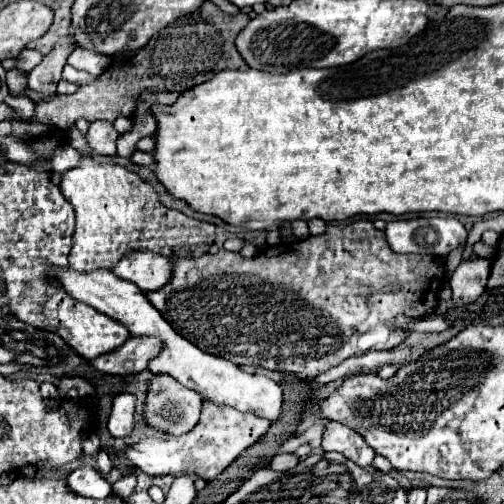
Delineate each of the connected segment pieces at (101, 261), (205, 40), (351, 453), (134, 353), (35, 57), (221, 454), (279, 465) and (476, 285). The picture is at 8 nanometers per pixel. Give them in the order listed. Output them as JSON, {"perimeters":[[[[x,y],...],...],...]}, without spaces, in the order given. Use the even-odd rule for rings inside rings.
{"perimeters":[[[[81,156],[77,168],[61,176],[61,194],[75,210],[73,246],[69,266],[79,272],[111,268],[129,252],[155,252],[167,258],[201,256],[215,242],[215,226],[205,220],[193,220],[179,210],[165,208],[153,184],[121,164],[101,162],[95,156]]],[[[205,2],[197,12],[179,18],[175,24],[185,24],[179,28],[179,32],[155,36],[153,42],[149,42],[145,48],[137,50],[129,62],[121,66],[121,70],[107,68],[97,82],[81,86],[73,94],[55,94],[49,96],[35,106],[35,114],[29,120],[23,122],[41,122],[53,128],[67,130],[73,126],[79,118],[85,118],[89,124],[95,120],[109,120],[115,122],[119,116],[131,118],[139,94],[145,90],[151,92],[185,92],[191,86],[201,84],[205,78],[211,78],[223,68],[241,68],[245,60],[235,48],[235,38],[243,30],[243,26],[249,24],[247,14],[239,14],[237,18],[227,16],[221,12],[213,2]]],[[[341,422],[327,424],[321,446],[325,452],[335,450],[359,466],[371,464],[373,456],[375,456],[375,450],[371,446],[367,446],[367,442],[361,438],[361,434],[357,434],[357,430],[345,426]]],[[[129,338],[121,348],[95,358],[91,364],[105,374],[137,374],[147,370],[153,356],[161,352],[159,338]]],[[[25,48],[25,50],[19,54],[19,70],[29,72],[31,68],[35,68],[35,66],[41,62],[41,58],[43,58],[41,52],[37,52],[37,50],[27,50],[27,48]]],[[[205,400],[201,418],[189,434],[181,434],[173,438],[173,434],[163,434],[161,438],[147,438],[133,446],[127,446],[125,454],[129,462],[141,468],[149,476],[177,476],[177,474],[195,474],[203,480],[213,480],[219,472],[223,472],[235,458],[239,458],[245,450],[249,450],[255,442],[267,434],[271,422],[259,418],[255,414],[243,414],[233,410],[231,406],[217,406],[215,402]]],[[[277,454],[277,456],[271,460],[269,468],[271,468],[271,470],[277,470],[277,472],[285,472],[285,470],[297,466],[297,464],[299,464],[299,458],[297,458],[295,454]]],[[[473,258],[461,262],[449,280],[453,290],[451,296],[453,308],[467,308],[469,304],[473,304],[487,290],[489,272],[491,262],[485,258]]]]}

